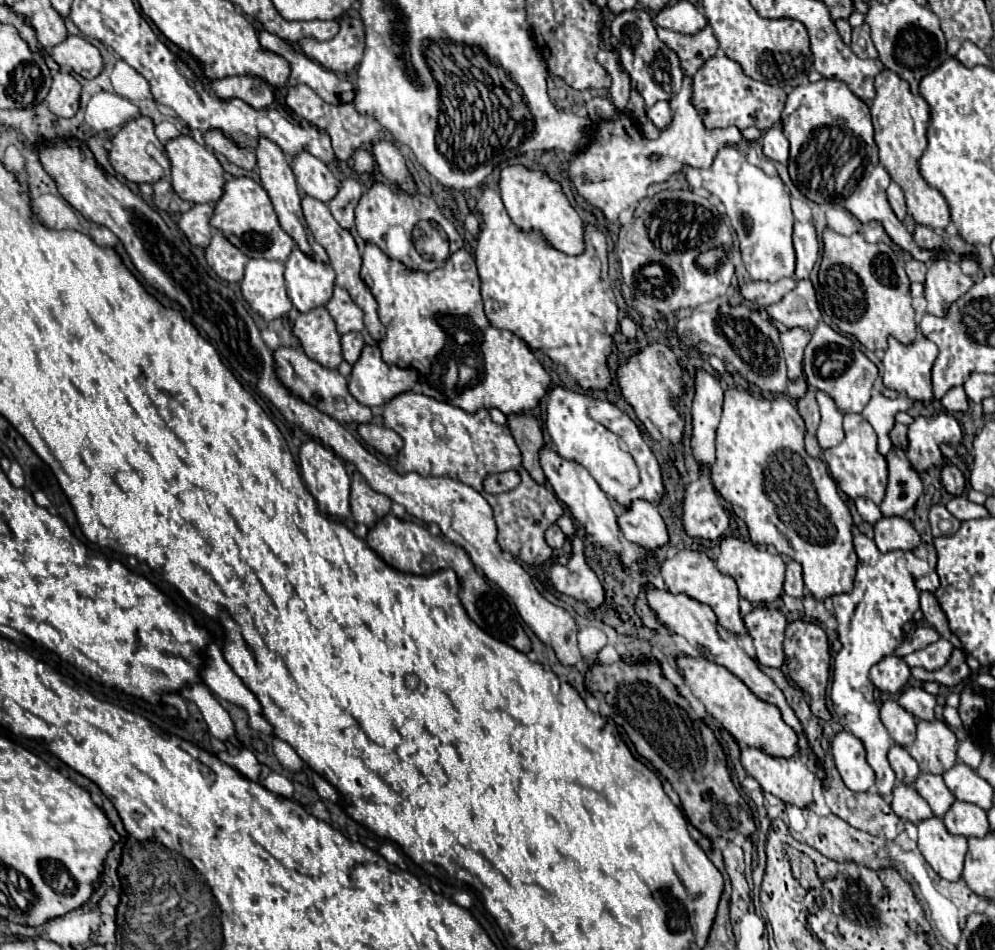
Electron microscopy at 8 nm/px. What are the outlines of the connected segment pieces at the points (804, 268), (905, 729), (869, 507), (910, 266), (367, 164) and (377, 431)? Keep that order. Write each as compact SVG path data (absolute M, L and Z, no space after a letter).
M795 223L793 231L793 247L797 255L797 267L795 267L795 281L807 279L817 257L819 257L819 241L813 223Z
M885 701L881 705L881 721L897 745L907 749L915 741L915 719L899 703Z
M863 497L855 499L855 507L857 507L857 513L861 515L861 519L867 521L867 523L871 523L871 525L875 525L883 517L881 511L879 511L879 507L873 501L867 501Z
M911 259L907 265L905 265L905 271L907 271L907 277L909 281L917 281L917 283L925 283L925 273L927 273L927 265L923 261L915 261Z
M357 149L353 153L353 169L357 173L371 173L373 171L373 155L367 149Z
M367 423L367 425L359 425L359 435L361 439L371 445L373 449L377 449L379 453L383 453L385 457L391 457L391 455L397 455L399 449L403 447L403 439L387 429L385 425L373 425L373 423Z

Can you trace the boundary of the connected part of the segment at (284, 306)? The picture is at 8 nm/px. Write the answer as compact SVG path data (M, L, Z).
M249 259L241 281L243 299L265 321L283 317L291 311L291 299L285 293L285 265L269 259Z

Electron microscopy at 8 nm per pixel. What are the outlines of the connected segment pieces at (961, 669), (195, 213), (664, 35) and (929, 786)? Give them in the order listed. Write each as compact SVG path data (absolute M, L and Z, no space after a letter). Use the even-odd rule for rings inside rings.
M953 649L953 655L951 659L947 661L947 665L939 671L923 671L923 669L911 669L911 675L919 681L935 681L935 683L941 683L941 685L947 685L947 687L957 687L957 685L963 685L969 677L971 677L971 669L967 665L967 655L963 649Z
M199 203L193 205L187 213L179 217L179 229L185 233L191 245L197 247L207 247L211 241L211 225L209 219L213 215L213 205L211 203Z
M709 25L693 37L687 37L675 31L667 31L661 27L657 27L657 35L669 49L677 53L679 65L685 75L695 75L703 67L703 63L709 57L713 57L715 51L719 49L719 43L713 37L713 31Z
M919 775L915 789L919 789L919 795L931 805L935 817L943 817L943 813L947 813L947 809L951 809L951 805L955 803L955 797L951 797L951 791L943 783L941 775Z

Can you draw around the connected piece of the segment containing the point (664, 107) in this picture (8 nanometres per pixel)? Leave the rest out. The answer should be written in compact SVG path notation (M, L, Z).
M657 101L653 107L647 109L647 117L655 123L655 127L659 131L667 129L669 123L671 123L671 119L673 119L673 111L669 107L669 101Z

